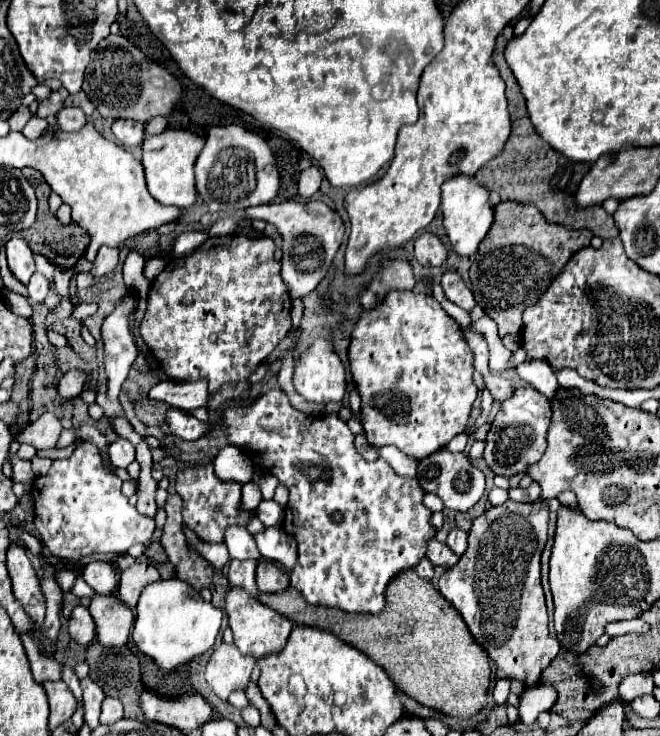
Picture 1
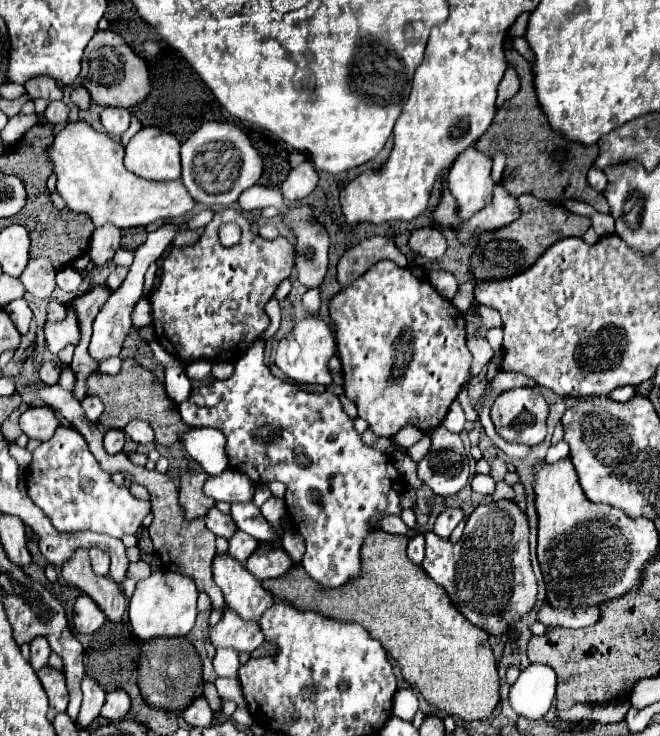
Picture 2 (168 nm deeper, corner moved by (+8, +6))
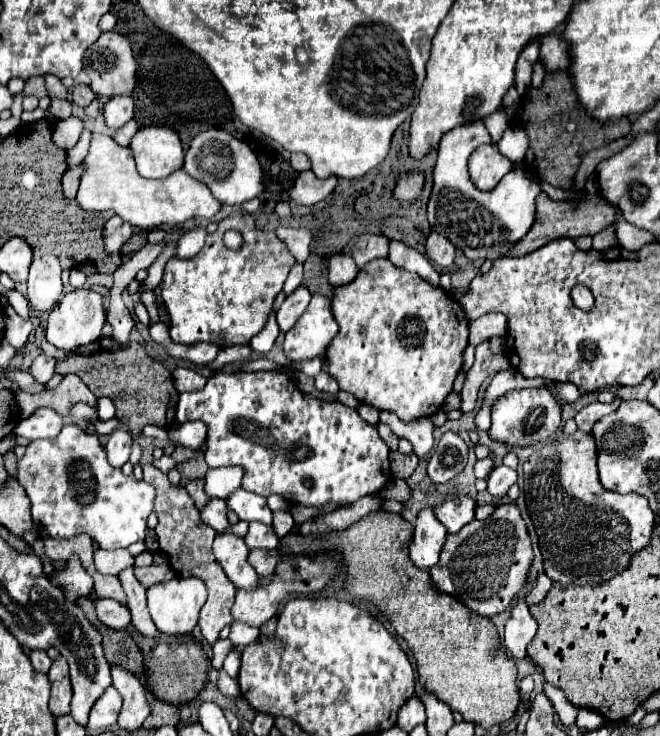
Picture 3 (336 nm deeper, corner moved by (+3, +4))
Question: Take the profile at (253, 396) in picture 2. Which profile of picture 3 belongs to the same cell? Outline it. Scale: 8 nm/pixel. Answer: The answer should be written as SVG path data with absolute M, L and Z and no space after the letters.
M221 372L221 374L213 374L209 378L209 382L205 384L203 390L197 392L187 392L179 396L179 404L177 404L177 420L179 422L187 422L187 420L203 420L209 426L209 438L207 438L207 450L205 450L205 462L209 468L221 468L221 466L243 466L245 468L245 478L243 478L243 488L249 492L255 492L259 496L271 496L271 494L279 494L283 498L287 498L293 504L299 506L313 506L313 508L323 508L327 504L337 504L339 508L343 506L351 506L353 502L357 502L363 496L369 494L377 494L381 492L391 480L391 462L389 462L389 448L385 446L385 442L377 436L377 428L367 424L365 420L361 420L361 416L357 414L355 408L343 406L341 402L323 402L311 394L303 394L291 380L289 376L281 374L281 372Z

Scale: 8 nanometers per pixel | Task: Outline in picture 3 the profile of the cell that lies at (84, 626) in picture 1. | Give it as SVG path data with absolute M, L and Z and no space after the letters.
M95 598L93 604L95 604L97 618L105 626L109 626L113 630L121 630L121 628L127 628L129 626L131 614L129 614L127 606L119 604L117 600L105 600L105 598Z

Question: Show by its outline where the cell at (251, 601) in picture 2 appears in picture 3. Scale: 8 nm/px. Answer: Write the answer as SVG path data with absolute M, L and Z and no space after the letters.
M227 532L217 534L217 538L213 542L213 554L235 588L255 590L259 586L259 576L253 570L253 566L249 566L249 562L247 562L249 550L247 550L243 538L237 538Z

